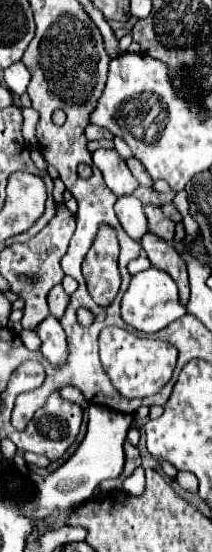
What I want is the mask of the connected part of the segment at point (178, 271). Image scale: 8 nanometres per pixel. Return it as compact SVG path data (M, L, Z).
M146 233L140 241L142 249L146 251L150 263L162 271L166 271L176 283L178 283L178 295L180 301L186 303L188 295L190 295L190 287L188 287L188 273L186 273L186 263L184 259L174 251L174 247L162 239L158 239L152 233Z

